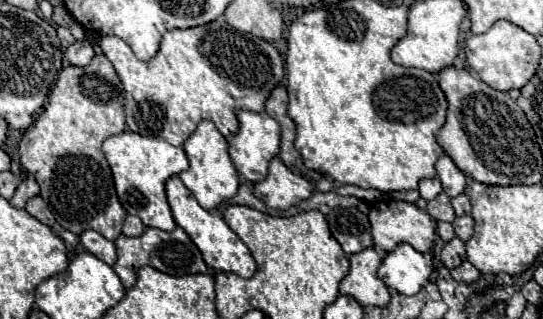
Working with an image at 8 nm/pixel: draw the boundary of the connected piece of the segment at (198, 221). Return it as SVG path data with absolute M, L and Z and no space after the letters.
M177 175L165 183L165 191L167 191L167 199L169 199L169 207L173 211L175 223L193 239L193 243L201 251L205 263L213 271L231 271L231 273L237 273L239 277L251 277L255 273L255 259L251 257L245 243L229 229L229 225L223 221L223 217L211 215L209 211L199 207L199 203L191 195L191 191L181 183L181 179Z

